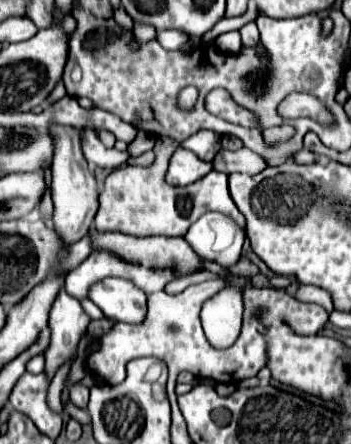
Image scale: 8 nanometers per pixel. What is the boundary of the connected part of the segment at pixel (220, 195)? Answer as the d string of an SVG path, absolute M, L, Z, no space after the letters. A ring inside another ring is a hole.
M169 137L156 139L153 151L156 155L152 165L148 167L123 165L110 172L104 182L104 190L100 194L100 208L94 220L98 230L118 230L124 234L136 236L184 236L192 222L196 222L202 214L210 210L218 210L238 222L242 230L246 228L244 216L236 208L234 200L228 192L228 176L222 172L208 172L208 176L200 178L190 186L168 186L164 182L164 174L168 168L168 160L180 144Z

